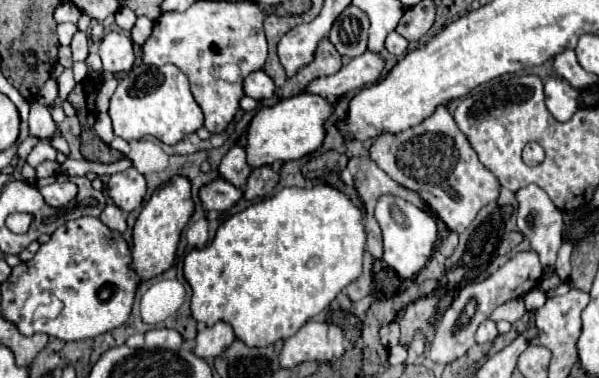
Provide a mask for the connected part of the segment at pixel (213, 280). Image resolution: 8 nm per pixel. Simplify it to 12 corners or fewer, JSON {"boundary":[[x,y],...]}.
{"boundary":[[286,187],[184,259],[192,319],[288,339],[362,273],[364,221]]}

